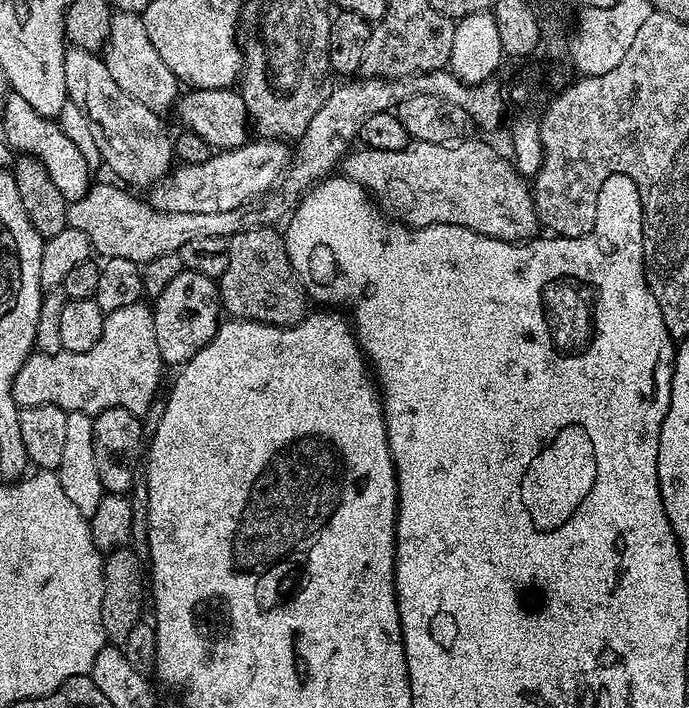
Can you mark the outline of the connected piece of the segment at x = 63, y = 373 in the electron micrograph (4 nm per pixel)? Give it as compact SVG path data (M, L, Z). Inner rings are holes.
M141 302L134 306L122 306L122 310L114 310L105 315L102 338L98 338L94 350L82 354L61 350L57 356L33 351L26 363L18 370L12 393L19 409L53 404L63 412L81 412L93 418L107 408L125 408L137 414L144 414L144 411L156 400L156 391L160 388L160 375L164 371L166 365L160 359L158 338L154 338L152 309L147 303Z

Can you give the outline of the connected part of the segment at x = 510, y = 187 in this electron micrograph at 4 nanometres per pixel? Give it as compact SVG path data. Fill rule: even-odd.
M472 139L458 140L455 144L410 142L402 150L374 150L364 146L361 152L353 151L343 161L342 172L348 179L357 180L362 187L367 188L381 209L387 210L399 223L407 224L409 228L449 224L474 230L495 240L527 242L533 239L539 233L536 231L541 231L542 225L540 215L536 213L536 201L529 181L527 184L516 173L515 166L511 164L513 161L507 155L499 156L486 141Z

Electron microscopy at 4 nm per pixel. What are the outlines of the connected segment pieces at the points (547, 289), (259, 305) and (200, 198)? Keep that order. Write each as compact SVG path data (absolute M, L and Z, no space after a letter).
M571 274L544 280L540 284L540 320L544 320L548 348L555 356L560 356L560 360L581 360L596 348L596 336L600 336L600 288L593 280Z
M272 226L251 228L227 241L229 268L218 279L218 287L223 311L229 317L289 328L308 315L310 297L292 269L283 235L276 231Z
M254 140L244 143L240 148L217 151L201 164L180 164L151 189L152 207L166 213L218 214L222 210L242 208L253 200L268 195L280 177L288 171L294 152L283 140Z

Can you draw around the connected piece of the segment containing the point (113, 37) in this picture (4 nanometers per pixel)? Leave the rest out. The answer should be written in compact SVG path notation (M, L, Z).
M113 11L110 34L102 49L102 55L114 82L118 82L118 86L122 86L122 90L126 90L130 98L138 98L142 106L154 113L164 114L168 107L171 109L177 103L182 85L170 70L170 66L162 62L162 54L154 50L154 45L146 35L144 21L137 13Z

